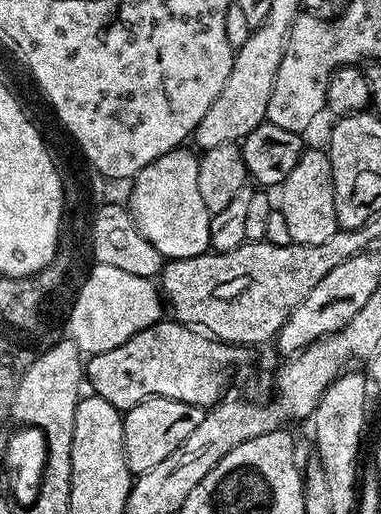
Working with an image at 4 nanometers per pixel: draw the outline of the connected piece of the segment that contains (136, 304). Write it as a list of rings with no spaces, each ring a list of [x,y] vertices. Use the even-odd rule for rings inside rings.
[[[99,263],[92,267],[73,300],[67,332],[78,350],[89,356],[115,350],[115,346],[123,346],[123,342],[163,319],[163,293],[150,277],[127,274],[115,266]]]

